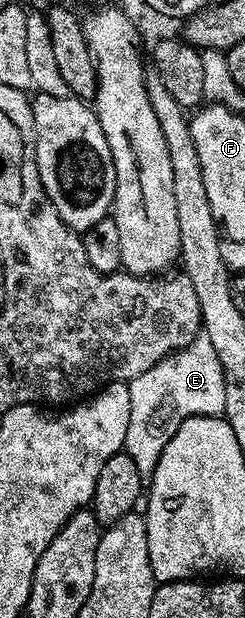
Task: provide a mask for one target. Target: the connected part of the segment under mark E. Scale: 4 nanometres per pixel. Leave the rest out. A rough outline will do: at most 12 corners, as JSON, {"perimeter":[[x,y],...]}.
{"perimeter":[[209,337],[129,383],[124,448],[149,481],[192,415],[223,415]]}

